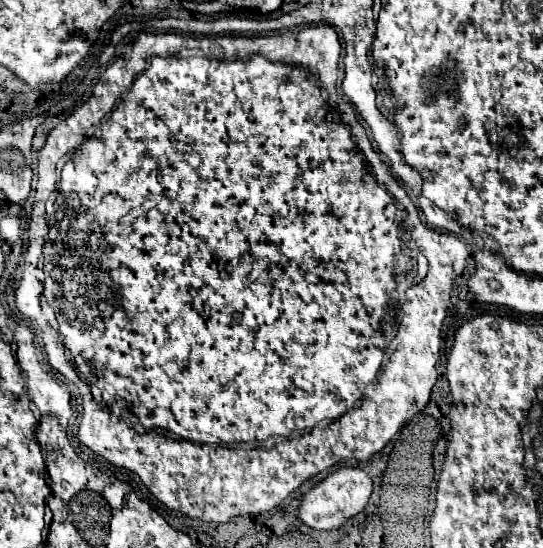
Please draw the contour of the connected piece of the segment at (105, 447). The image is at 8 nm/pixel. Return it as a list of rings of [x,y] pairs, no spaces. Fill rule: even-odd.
[[[131,22],[126,24],[127,28],[130,28],[130,31],[128,35],[117,44],[114,58],[109,65],[111,64],[110,66],[112,66],[112,62],[114,62],[118,54],[120,56],[122,52],[126,52],[126,50],[128,50],[128,46],[140,38],[140,34],[146,34],[146,58],[144,58],[144,62],[126,62],[126,74],[124,74],[124,70],[112,70],[112,78],[108,76],[108,78],[106,78],[106,82],[100,82],[99,80],[91,97],[86,100],[86,102],[76,106],[72,114],[66,118],[66,120],[62,120],[56,128],[52,128],[52,130],[50,130],[46,144],[44,144],[44,146],[42,146],[42,150],[38,152],[38,176],[40,176],[40,178],[38,178],[38,184],[36,184],[34,210],[32,208],[31,211],[31,221],[28,229],[29,246],[24,256],[25,264],[22,280],[20,280],[20,286],[16,288],[16,308],[18,308],[20,314],[32,320],[32,333],[34,335],[33,342],[36,348],[36,356],[40,362],[40,366],[42,366],[43,370],[52,378],[52,380],[61,386],[61,374],[57,372],[60,372],[64,366],[70,366],[70,360],[68,360],[66,350],[64,350],[64,346],[66,346],[66,348],[70,350],[70,354],[72,354],[72,362],[74,362],[76,372],[78,372],[78,374],[80,374],[80,376],[82,376],[82,378],[84,378],[84,380],[93,387],[93,389],[91,389],[92,394],[90,394],[90,386],[88,386],[84,380],[78,380],[78,384],[80,384],[80,394],[82,394],[82,400],[84,400],[84,402],[82,402],[82,406],[84,406],[84,416],[82,416],[82,422],[80,422],[80,428],[78,428],[78,440],[80,440],[84,446],[88,446],[94,454],[98,454],[98,456],[102,456],[104,460],[108,460],[112,466],[126,468],[126,470],[130,470],[130,472],[138,474],[138,476],[140,476],[140,480],[144,482],[144,486],[148,488],[148,492],[150,492],[152,496],[156,496],[156,498],[158,498],[164,506],[168,506],[170,510],[180,510],[180,512],[182,512],[182,514],[186,514],[188,518],[192,518],[192,520],[200,520],[200,522],[206,522],[206,524],[228,524],[230,520],[234,520],[234,518],[238,518],[238,516],[256,516],[256,514],[260,514],[260,512],[268,512],[268,510],[272,510],[272,508],[274,508],[274,506],[278,506],[278,504],[280,504],[280,502],[282,502],[288,494],[292,494],[296,488],[300,488],[300,486],[302,486],[308,478],[312,478],[312,476],[316,476],[316,474],[320,474],[320,472],[324,472],[324,470],[330,470],[330,468],[340,466],[340,464],[348,464],[348,462],[352,462],[352,460],[356,460],[356,462],[366,462],[366,460],[370,460],[370,458],[372,458],[372,454],[380,452],[386,444],[395,438],[397,433],[400,431],[400,428],[407,424],[412,416],[416,416],[418,412],[422,412],[422,410],[426,408],[426,404],[430,402],[432,386],[436,384],[436,378],[438,378],[438,374],[436,374],[436,362],[438,362],[438,358],[440,358],[440,328],[442,328],[442,320],[444,320],[446,310],[448,310],[448,306],[450,306],[450,292],[452,292],[452,286],[454,286],[454,278],[456,278],[456,276],[464,270],[464,264],[466,264],[466,258],[468,258],[468,250],[466,250],[466,244],[464,244],[458,236],[454,236],[454,234],[446,234],[446,232],[436,232],[436,230],[432,230],[432,228],[428,228],[428,226],[424,226],[424,224],[420,222],[418,212],[416,212],[416,206],[414,206],[414,204],[412,204],[412,200],[408,198],[406,190],[404,190],[404,188],[402,188],[402,186],[394,180],[395,178],[392,178],[392,176],[388,174],[386,164],[384,164],[384,162],[380,160],[380,156],[372,150],[370,140],[368,140],[368,136],[366,136],[366,130],[362,128],[362,124],[360,124],[360,122],[358,122],[358,118],[356,118],[354,106],[352,106],[350,102],[342,100],[342,98],[336,94],[334,84],[336,84],[336,78],[338,78],[340,42],[338,42],[338,34],[336,34],[336,30],[334,30],[332,26],[313,26],[297,30],[279,30],[272,31],[270,35],[260,34],[249,37],[230,34],[223,35],[223,58],[238,58],[238,60],[210,60],[210,58],[200,58],[200,56],[194,56],[194,58],[180,58],[177,54],[179,52],[175,47],[177,46],[177,39],[180,37],[178,33],[167,32],[154,34],[142,31],[138,34],[138,36],[132,39]],[[312,72],[318,76],[318,80],[320,80],[320,84],[322,84],[322,88],[324,88],[324,90],[328,90],[328,94],[330,94],[330,102],[332,102],[332,106],[336,106],[336,108],[340,110],[342,120],[338,118],[338,110],[334,110],[334,108],[332,108],[332,106],[330,106],[330,104],[322,98],[322,92],[320,92],[318,80],[314,78],[314,74],[312,74]],[[350,132],[354,134],[354,138],[356,138],[356,142],[358,142],[358,148],[364,152],[364,156],[366,156],[366,160],[368,160],[368,164],[370,164],[370,170],[376,174],[378,182],[382,182],[382,186],[386,186],[386,188],[390,190],[390,194],[394,194],[394,198],[398,198],[398,202],[402,202],[402,204],[406,206],[406,210],[408,210],[408,214],[410,214],[410,216],[408,216],[408,218],[410,218],[410,220],[408,220],[408,226],[410,226],[410,230],[412,230],[412,238],[416,238],[416,242],[410,242],[410,232],[406,230],[406,212],[404,212],[404,206],[402,206],[402,204],[398,204],[392,196],[388,196],[388,192],[380,188],[380,184],[376,182],[376,178],[374,178],[372,174],[368,174],[368,170],[366,170],[366,166],[364,166],[364,158],[362,158],[360,150],[356,148],[356,144],[354,144],[354,140],[352,140],[352,134],[350,134]],[[68,152],[74,152],[74,156],[70,159],[65,159],[66,162],[62,167],[60,179],[58,179],[56,173],[58,160],[62,160],[60,158],[64,158]],[[416,244],[418,244],[420,252],[422,252],[422,254],[428,258],[428,262],[430,262],[430,270],[428,270],[426,278],[418,284],[418,288],[420,288],[422,296],[416,296],[416,298],[414,298],[414,296],[408,296],[408,302],[404,304],[404,318],[402,318],[402,322],[400,322],[398,334],[394,336],[394,340],[392,340],[392,332],[384,338],[382,324],[384,324],[384,318],[386,318],[386,308],[388,308],[388,306],[394,306],[394,304],[398,306],[398,300],[396,300],[396,296],[394,296],[394,294],[405,294],[410,286],[414,284],[414,278],[416,278],[416,274],[418,274],[418,272],[416,272],[416,254],[418,254]],[[43,264],[46,266],[46,274],[44,274],[46,278],[44,278],[44,285],[42,280],[39,280],[36,275],[36,272],[38,272],[39,268],[43,267]],[[384,348],[388,348],[388,350],[386,350],[386,362],[384,362],[384,368],[382,368],[382,372],[380,372],[382,358],[384,358]],[[38,351],[46,351],[46,354],[48,354],[48,361],[39,356],[39,354],[37,354]]]

